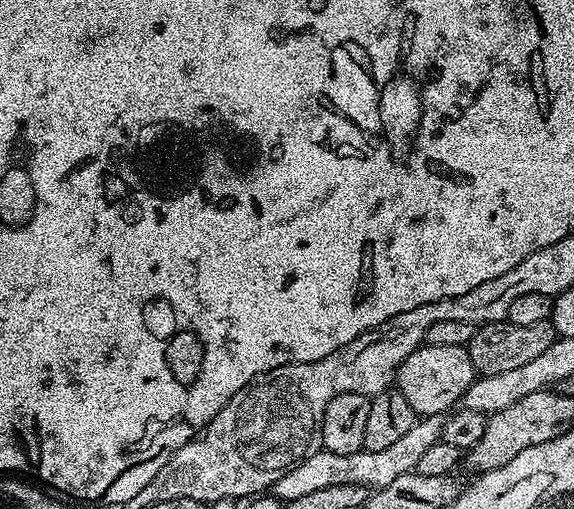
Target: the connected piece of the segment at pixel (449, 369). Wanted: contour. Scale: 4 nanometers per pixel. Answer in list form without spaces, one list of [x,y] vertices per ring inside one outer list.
[[[424,344],[399,365],[399,370],[395,373],[394,385],[401,392],[401,396],[409,400],[416,415],[446,415],[462,399],[463,393],[471,387],[476,377],[466,346],[441,348]]]

